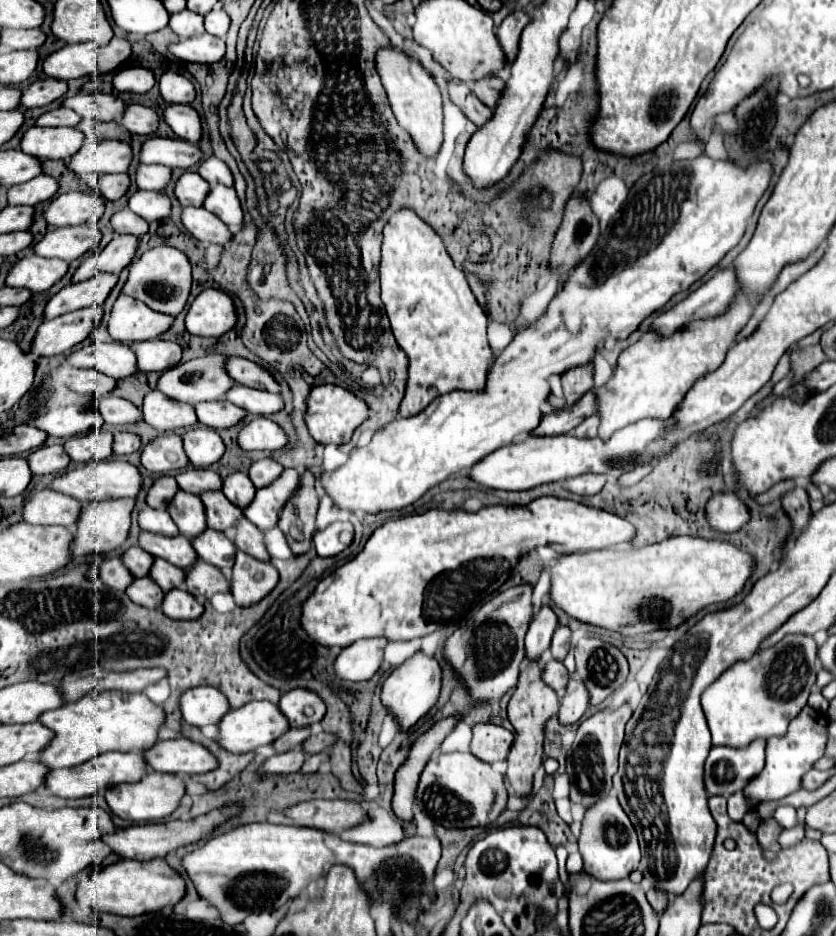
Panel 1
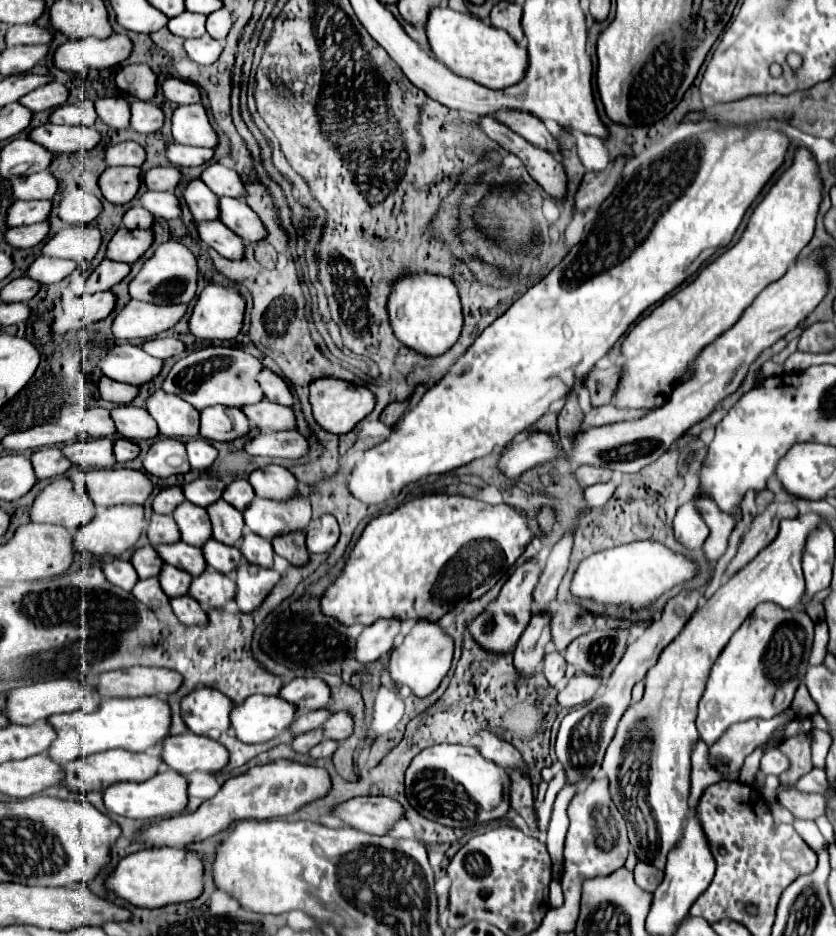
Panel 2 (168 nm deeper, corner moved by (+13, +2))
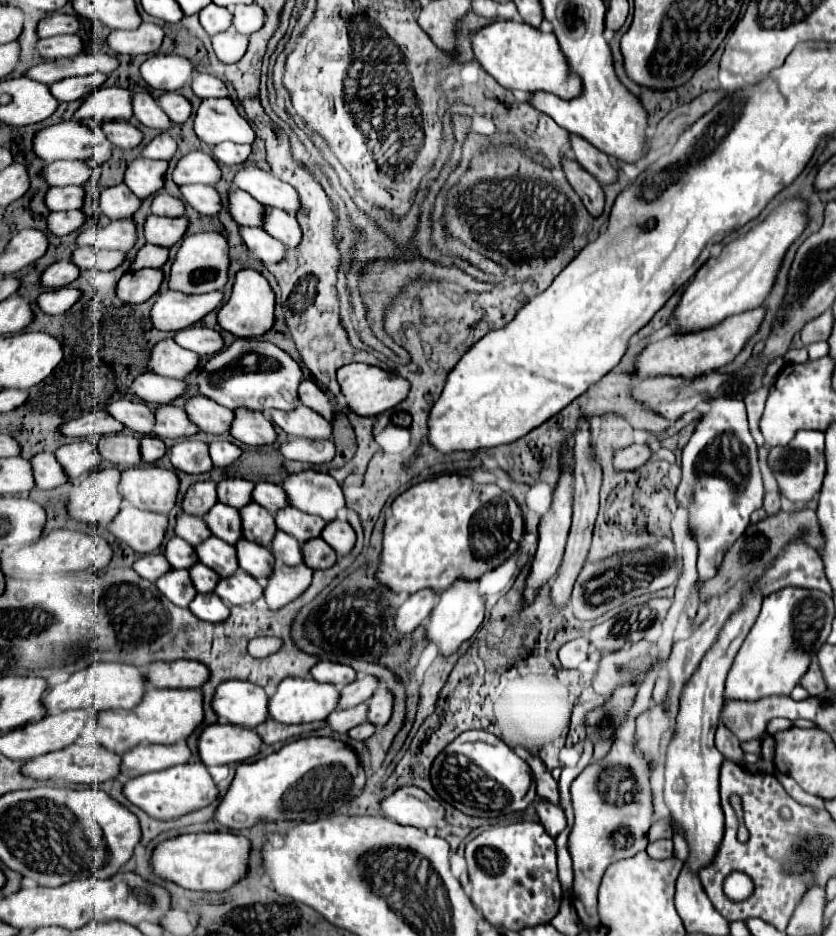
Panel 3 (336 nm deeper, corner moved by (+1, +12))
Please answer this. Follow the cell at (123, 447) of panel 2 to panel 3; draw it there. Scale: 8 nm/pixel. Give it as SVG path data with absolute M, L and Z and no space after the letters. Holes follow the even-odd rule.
M144 436L140 440L140 452L142 452L142 460L146 464L152 464L166 454L166 444L156 436Z

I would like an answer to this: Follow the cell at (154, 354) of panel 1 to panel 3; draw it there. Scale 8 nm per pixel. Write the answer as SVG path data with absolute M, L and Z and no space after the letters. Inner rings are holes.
M190 326L180 332L176 332L174 340L182 346L188 348L200 356L212 356L224 348L224 340L218 330L210 330L206 326Z

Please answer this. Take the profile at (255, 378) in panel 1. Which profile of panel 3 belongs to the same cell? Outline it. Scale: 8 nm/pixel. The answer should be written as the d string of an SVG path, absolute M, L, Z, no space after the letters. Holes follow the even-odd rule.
M304 380L298 388L298 394L300 394L300 400L304 406L316 410L320 416L324 416L328 422L334 422L336 418L336 412L334 412L334 406L330 402L330 396L312 380Z

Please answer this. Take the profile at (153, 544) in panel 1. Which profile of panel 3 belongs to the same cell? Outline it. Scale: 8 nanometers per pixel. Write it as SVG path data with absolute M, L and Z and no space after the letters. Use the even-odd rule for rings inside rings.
M212 536L204 544L196 546L196 552L198 552L200 562L210 566L212 570L216 570L222 578L228 578L238 570L236 548L228 542L222 542L216 536Z

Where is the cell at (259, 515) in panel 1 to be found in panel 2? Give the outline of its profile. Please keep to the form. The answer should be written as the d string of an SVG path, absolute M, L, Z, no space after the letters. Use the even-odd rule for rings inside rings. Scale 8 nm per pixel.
M256 496L242 514L254 534L272 540L282 532L306 530L310 522L310 500L308 496L296 496L296 500L264 500Z

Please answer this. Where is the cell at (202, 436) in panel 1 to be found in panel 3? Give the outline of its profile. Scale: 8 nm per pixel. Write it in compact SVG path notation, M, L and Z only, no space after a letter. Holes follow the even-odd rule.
M216 440L210 444L210 456L212 456L212 462L214 466L218 468L226 468L230 466L234 460L238 460L242 454L242 448L232 444L232 442L226 442L226 440Z

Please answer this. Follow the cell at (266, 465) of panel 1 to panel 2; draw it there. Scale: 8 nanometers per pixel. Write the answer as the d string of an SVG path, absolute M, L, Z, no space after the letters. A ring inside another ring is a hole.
M268 464L260 470L254 470L248 476L248 482L252 484L256 496L260 498L286 500L298 494L298 480L294 478L292 472L278 464Z

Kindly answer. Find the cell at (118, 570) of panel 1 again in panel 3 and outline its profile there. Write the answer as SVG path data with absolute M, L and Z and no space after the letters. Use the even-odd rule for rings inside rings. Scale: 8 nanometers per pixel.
M154 552L154 554L146 554L142 556L136 564L134 564L134 570L150 580L150 582L156 582L156 578L160 578L160 574L166 574L166 570L170 570L172 566L168 566L166 558L162 552Z

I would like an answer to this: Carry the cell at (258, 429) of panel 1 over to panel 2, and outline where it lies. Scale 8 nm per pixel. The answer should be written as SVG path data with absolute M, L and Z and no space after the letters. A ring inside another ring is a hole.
M296 430L284 432L260 432L250 438L244 450L252 456L268 456L268 458L286 458L298 460L308 452L308 442Z

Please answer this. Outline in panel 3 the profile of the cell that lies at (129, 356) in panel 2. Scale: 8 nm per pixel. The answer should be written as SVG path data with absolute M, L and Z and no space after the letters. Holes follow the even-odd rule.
M174 340L158 342L148 358L148 368L160 376L186 378L198 370L200 356L192 350L178 346Z

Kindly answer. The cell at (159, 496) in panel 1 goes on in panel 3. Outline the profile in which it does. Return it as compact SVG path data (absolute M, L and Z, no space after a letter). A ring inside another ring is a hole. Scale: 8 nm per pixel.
M204 480L204 482L198 482L192 488L188 488L184 502L182 502L182 508L186 514L202 518L204 514L208 514L208 508L212 508L216 502L218 502L216 482Z

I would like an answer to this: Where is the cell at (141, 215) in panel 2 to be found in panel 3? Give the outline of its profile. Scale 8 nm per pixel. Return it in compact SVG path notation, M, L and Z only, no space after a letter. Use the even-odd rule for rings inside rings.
M156 194L150 210L152 210L152 214L156 214L156 216L182 216L184 210L186 210L186 206L184 206L184 202L180 202L180 198L176 198L176 196Z

